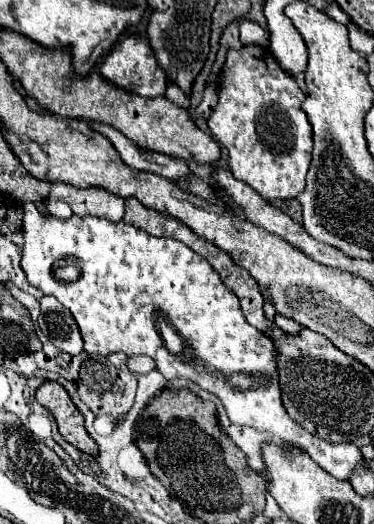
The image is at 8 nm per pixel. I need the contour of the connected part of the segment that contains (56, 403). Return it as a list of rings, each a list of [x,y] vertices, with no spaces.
[[[45,381],[37,389],[37,401],[55,417],[59,433],[63,435],[63,439],[67,443],[75,445],[79,451],[89,453],[89,455],[97,455],[99,453],[97,443],[85,431],[83,415],[73,405],[73,401],[69,399],[69,395],[67,395],[67,391],[63,389],[61,383]]]

